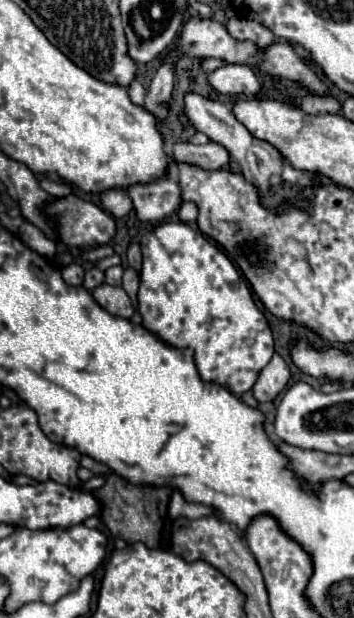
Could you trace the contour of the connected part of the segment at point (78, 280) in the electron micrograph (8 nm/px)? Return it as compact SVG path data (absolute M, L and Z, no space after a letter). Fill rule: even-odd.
M76 263L62 269L62 279L68 285L82 285L82 277L84 277L84 269L80 265L76 265Z

